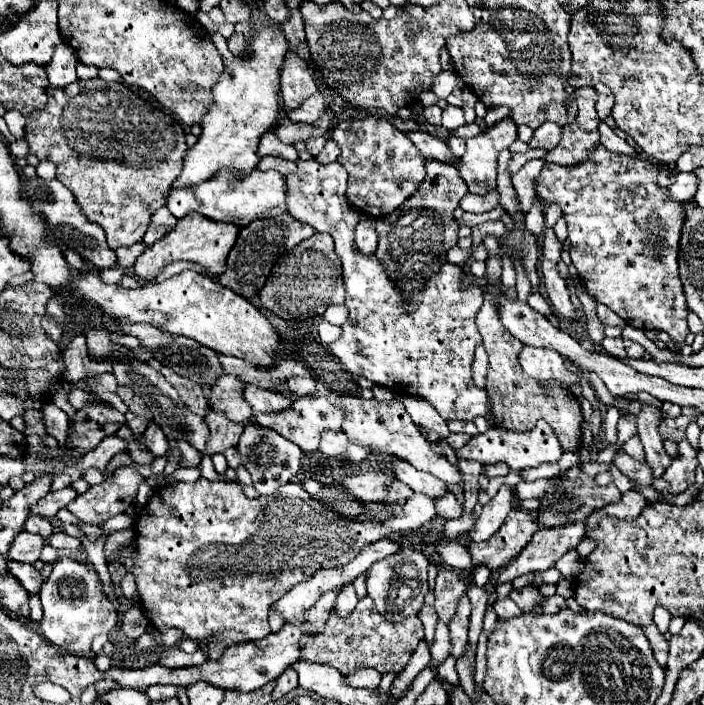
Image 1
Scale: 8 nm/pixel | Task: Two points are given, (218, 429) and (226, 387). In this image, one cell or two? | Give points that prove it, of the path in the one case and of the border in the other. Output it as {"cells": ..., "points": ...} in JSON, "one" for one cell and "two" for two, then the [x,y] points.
{"cells":"two","points":[[210,408],[226,413],[227,417],[231,421],[237,423],[242,423],[243,421],[250,420]]}

